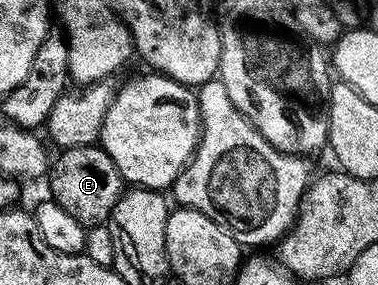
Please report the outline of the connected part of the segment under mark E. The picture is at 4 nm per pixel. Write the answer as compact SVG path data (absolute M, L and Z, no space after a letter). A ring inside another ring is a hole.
M98 143L64 148L58 154L60 156L56 160L54 157L49 168L50 199L55 200L57 206L66 210L72 218L77 218L83 228L106 225L113 206L117 206L125 191L125 181L117 170L117 162L113 162L113 158L109 158Z

